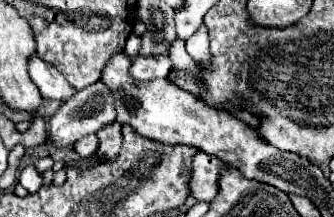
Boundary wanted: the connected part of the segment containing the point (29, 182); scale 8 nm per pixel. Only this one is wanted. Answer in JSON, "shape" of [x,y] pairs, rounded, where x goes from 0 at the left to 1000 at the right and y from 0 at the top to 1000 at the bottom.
{"shape":[[[78,765],[78,774],[66,783],[54,839],[60,839],[72,866],[84,866],[84,885],[90,885],[90,876],[126,857],[126,811],[114,802],[114,783],[108,783],[102,765]]]}

